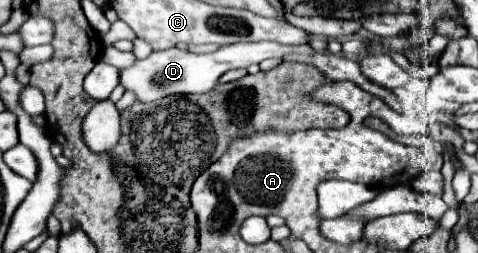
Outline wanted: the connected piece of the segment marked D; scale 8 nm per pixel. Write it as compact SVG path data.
M259 41L259 43L235 43L217 49L215 53L209 55L195 55L185 49L165 49L165 51L153 51L145 59L137 59L131 67L125 67L119 71L119 83L123 85L125 91L135 93L135 99L141 103L151 103L159 101L167 95L189 95L189 93L207 93L211 91L219 77L237 67L249 67L251 63L261 63L263 59L279 57L283 59L285 55L299 53L299 55L315 55L317 51L311 49L311 45L281 45L277 41Z

